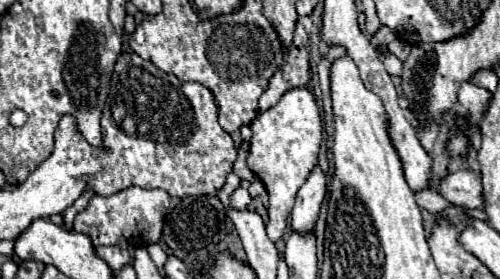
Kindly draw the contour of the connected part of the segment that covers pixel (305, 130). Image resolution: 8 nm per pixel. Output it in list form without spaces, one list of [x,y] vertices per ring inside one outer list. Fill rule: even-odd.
[[[291,89],[279,99],[273,109],[259,113],[249,123],[249,127],[253,131],[253,137],[249,143],[251,147],[247,165],[269,193],[267,235],[271,241],[279,241],[285,233],[285,221],[293,209],[295,195],[319,161],[319,149],[323,143],[323,121],[315,95],[309,89]]]

